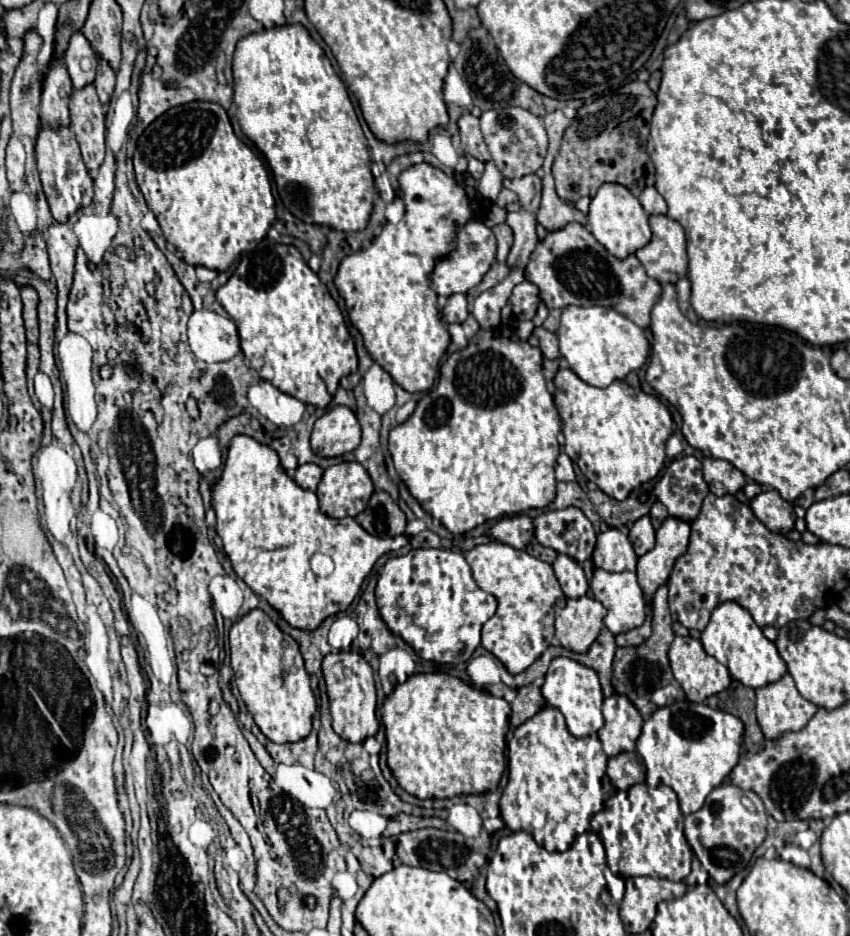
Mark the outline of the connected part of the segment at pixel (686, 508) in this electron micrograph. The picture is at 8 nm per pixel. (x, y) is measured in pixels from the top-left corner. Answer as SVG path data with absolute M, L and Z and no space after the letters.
M694 456L676 458L656 482L654 492L670 516L694 520L708 494L708 486L702 478L702 462Z

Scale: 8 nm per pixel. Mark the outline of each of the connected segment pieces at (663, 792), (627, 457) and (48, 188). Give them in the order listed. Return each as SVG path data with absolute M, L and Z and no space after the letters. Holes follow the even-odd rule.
M636 784L629 790L611 796L604 810L593 816L591 831L600 834L609 869L622 878L628 876L652 876L668 880L684 880L690 874L692 850L684 836L684 816L678 806L676 792L670 786L650 788L648 784ZM632 820L632 826L622 826Z
M558 370L554 378L554 404L566 436L564 450L580 472L614 500L626 498L634 488L658 476L666 460L666 440L672 434L670 410L640 388L614 380L606 388L582 382L572 370Z
M40 124L36 138L36 160L38 160L38 172L44 186L44 194L48 198L52 216L58 222L66 222L70 214L74 214L82 206L88 206L94 200L94 182L88 174L88 168L82 160L76 142L76 134L72 132L70 126L52 128L48 124Z

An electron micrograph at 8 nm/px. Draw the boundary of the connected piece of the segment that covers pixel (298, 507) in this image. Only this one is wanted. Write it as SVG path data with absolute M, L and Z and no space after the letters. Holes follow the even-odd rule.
M236 434L230 440L222 476L212 486L212 506L218 522L216 532L224 542L224 552L228 554L238 578L242 578L254 590L254 594L258 594L270 606L274 606L274 610L278 610L282 618L290 622L290 626L298 626L302 630L316 630L328 616L344 612L360 592L362 580L368 576L376 560L382 554L400 550L402 546L408 544L408 536L404 534L394 538L374 538L354 518L334 520L322 514L314 492L300 488L284 472L284 468L280 466L278 454L270 446L264 446L262 442L246 434ZM314 552L328 554L334 560L334 566L336 566L334 574L326 578L318 578L310 570L310 558Z

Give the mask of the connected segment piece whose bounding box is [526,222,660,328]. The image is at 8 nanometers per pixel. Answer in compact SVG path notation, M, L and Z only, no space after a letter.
M572 222L570 226L548 232L542 242L538 242L530 262L526 266L526 280L540 288L540 298L546 306L606 306L620 314L626 314L640 328L650 326L650 310L658 300L660 284L650 278L636 256L626 260L614 258L584 226Z

